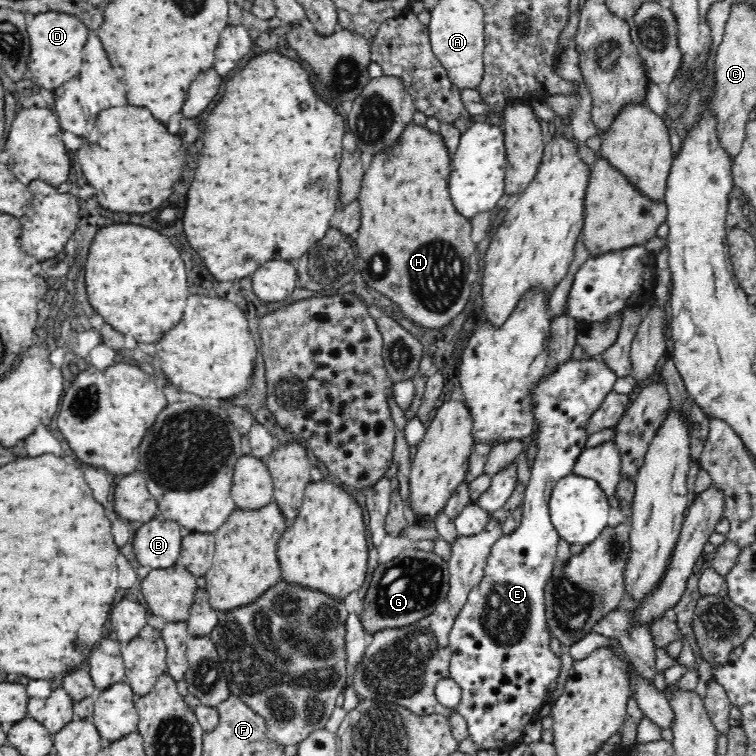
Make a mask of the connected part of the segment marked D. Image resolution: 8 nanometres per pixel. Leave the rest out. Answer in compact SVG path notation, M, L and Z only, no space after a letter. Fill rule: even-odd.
M48 11L29 17L28 32L32 40L32 54L30 54L30 72L44 88L58 88L64 82L74 79L82 66L82 48L88 40L88 27L78 17L58 11Z

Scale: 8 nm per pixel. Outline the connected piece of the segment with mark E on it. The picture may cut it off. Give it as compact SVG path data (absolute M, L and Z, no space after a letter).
M601 355L589 356L586 360L575 360L570 356L564 364L554 370L546 370L544 376L534 384L534 431L538 435L538 452L530 468L531 476L521 506L521 522L510 534L502 535L492 545L482 580L470 591L466 604L449 633L449 678L458 682L462 698L455 707L456 715L466 722L466 738L478 746L479 750L512 750L523 742L524 728L537 719L540 708L550 703L552 692L558 686L562 670L561 656L550 649L545 585L552 578L556 562L556 546L560 540L557 530L551 523L549 500L554 485L565 476L572 474L576 459L587 448L590 434L585 430L587 420L612 392L616 376L604 362Z

